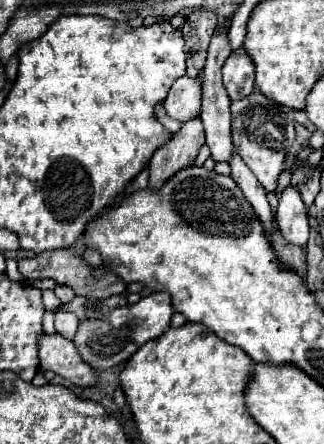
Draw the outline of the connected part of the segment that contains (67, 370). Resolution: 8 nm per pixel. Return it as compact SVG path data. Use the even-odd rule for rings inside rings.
M61 334L53 336L43 336L39 342L39 360L41 360L41 370L53 370L55 374L67 378L79 388L91 388L97 386L97 372L81 360L81 354L77 352L75 344Z

